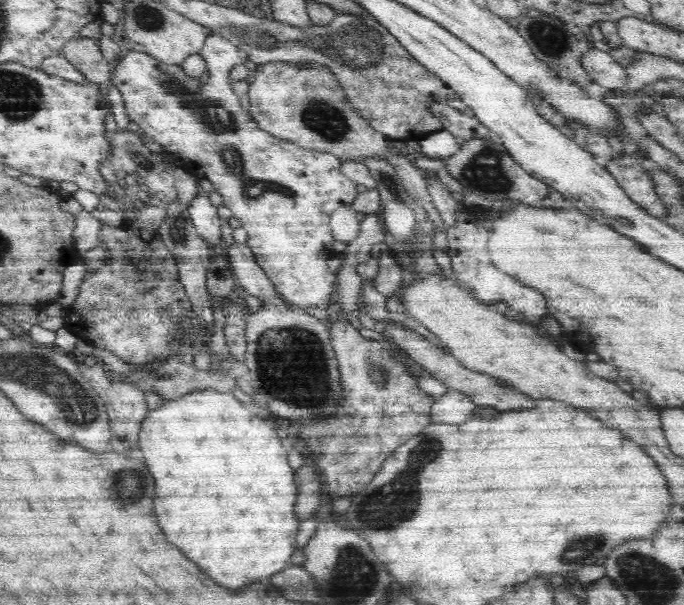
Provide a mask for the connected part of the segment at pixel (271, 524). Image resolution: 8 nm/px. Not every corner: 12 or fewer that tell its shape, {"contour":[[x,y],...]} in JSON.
{"contour":[[232,392],[148,408],[166,538],[220,586],[288,564],[282,432]]}

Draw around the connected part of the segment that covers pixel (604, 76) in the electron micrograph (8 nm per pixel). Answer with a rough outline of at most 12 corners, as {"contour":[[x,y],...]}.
{"contour":[[591,47],[581,58],[592,81],[607,89],[627,86],[626,68]]}

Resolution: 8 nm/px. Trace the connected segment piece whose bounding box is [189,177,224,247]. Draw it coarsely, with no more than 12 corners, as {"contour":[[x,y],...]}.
{"contour":[[197,185],[190,216],[198,234],[210,247],[222,244],[221,219]]}

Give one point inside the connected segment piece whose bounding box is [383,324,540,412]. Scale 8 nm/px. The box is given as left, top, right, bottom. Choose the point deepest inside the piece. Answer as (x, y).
(483, 388)

